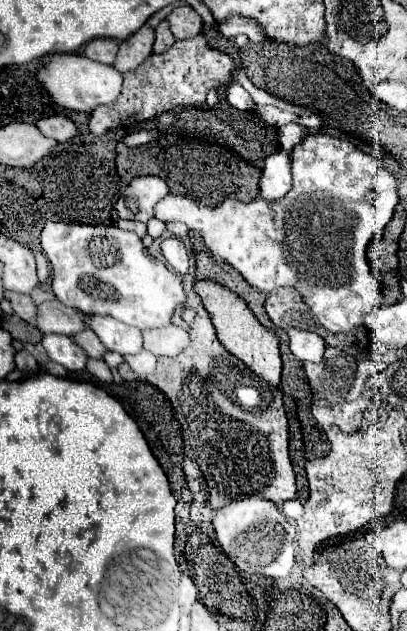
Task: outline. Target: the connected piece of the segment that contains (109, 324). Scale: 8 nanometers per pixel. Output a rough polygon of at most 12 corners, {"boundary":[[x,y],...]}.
{"boundary":[[86,315],[108,351],[136,355],[142,333],[112,317]]}

